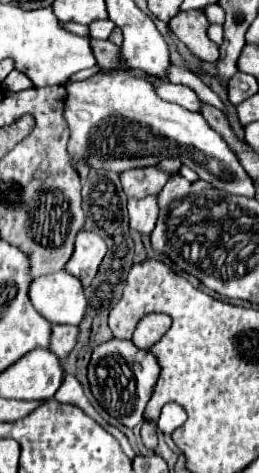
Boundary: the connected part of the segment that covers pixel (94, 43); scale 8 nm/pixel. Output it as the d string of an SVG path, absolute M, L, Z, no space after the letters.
M90 37L90 47L94 51L94 57L102 69L112 69L112 67L124 67L118 59L118 47L114 43L110 43L108 39L94 39Z

